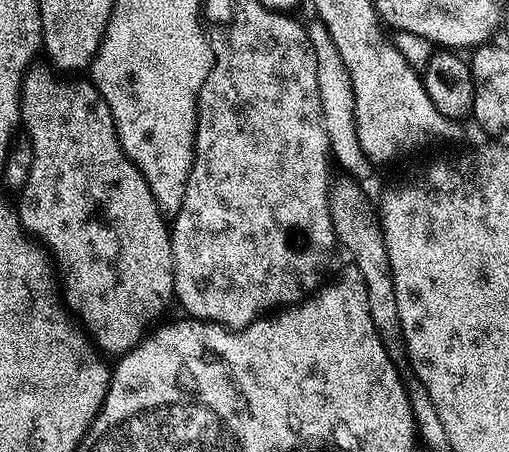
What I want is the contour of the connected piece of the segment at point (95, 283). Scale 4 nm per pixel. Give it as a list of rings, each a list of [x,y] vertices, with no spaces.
[[[29,67],[28,71],[25,72],[24,86],[20,93],[20,124],[28,137],[28,141],[32,144],[30,178],[26,178],[26,186],[19,189],[18,192],[18,196],[20,196],[20,208],[18,207],[20,227],[28,233],[29,237],[36,239],[37,236],[41,240],[39,243],[46,249],[47,255],[56,254],[60,258],[60,266],[64,272],[65,288],[67,289],[67,295],[64,298],[65,303],[72,303],[73,308],[76,308],[76,311],[80,312],[84,318],[85,323],[88,323],[88,327],[92,328],[97,339],[100,339],[96,348],[101,353],[109,352],[112,358],[119,358],[130,351],[131,348],[139,346],[141,340],[149,335],[153,325],[161,319],[159,316],[171,304],[174,304],[176,295],[174,270],[176,269],[176,263],[172,253],[170,224],[165,213],[161,212],[160,204],[154,198],[146,178],[141,174],[135,162],[124,152],[123,146],[120,144],[118,130],[115,128],[115,120],[112,117],[110,106],[103,100],[102,94],[99,93],[95,85],[92,82],[76,85],[62,84],[56,80],[58,76],[55,71],[49,70],[47,67],[44,67],[45,69],[36,67]]]

